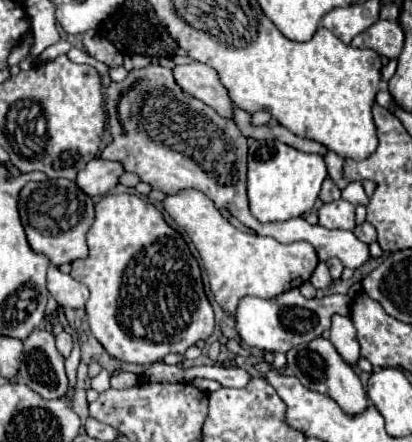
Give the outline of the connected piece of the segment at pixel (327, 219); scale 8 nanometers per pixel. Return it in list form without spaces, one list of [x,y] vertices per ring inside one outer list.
[[[345,199],[325,203],[317,213],[319,225],[327,229],[355,229],[355,205]]]

